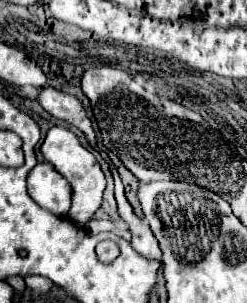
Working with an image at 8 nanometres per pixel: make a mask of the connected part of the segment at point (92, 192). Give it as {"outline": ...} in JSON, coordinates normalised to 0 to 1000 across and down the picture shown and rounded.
{"outline":[[[211,416],[194,429],[186,462],[170,475],[170,508],[178,508],[178,528],[202,535],[283,601],[283,614],[291,614],[291,686],[275,700],[275,719],[308,746],[340,746],[413,673],[413,634],[429,620],[429,587],[421,587],[421,568],[405,561],[405,541],[389,535],[372,502],[356,502],[324,475],[316,449],[300,436],[283,436],[275,422],[251,422],[251,416]]]}

